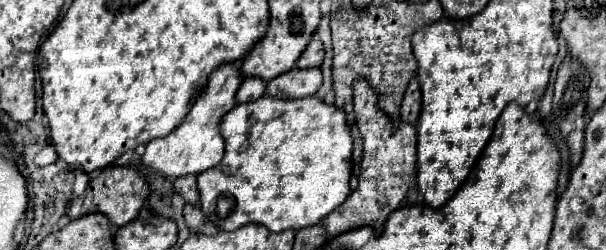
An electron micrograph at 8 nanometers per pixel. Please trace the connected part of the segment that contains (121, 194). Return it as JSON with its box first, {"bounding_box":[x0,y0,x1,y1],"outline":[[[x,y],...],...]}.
{"bounding_box":[68,166,150,226],"outline":[[[110,166],[92,176],[86,192],[80,198],[72,198],[72,202],[68,204],[68,216],[70,216],[70,220],[76,220],[84,214],[102,212],[110,218],[110,222],[114,226],[124,226],[138,216],[148,194],[150,194],[150,186],[142,172],[138,172],[136,168],[130,168],[130,166]]]}

